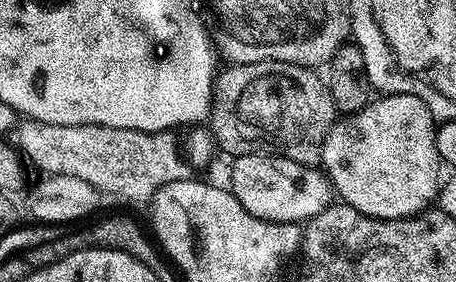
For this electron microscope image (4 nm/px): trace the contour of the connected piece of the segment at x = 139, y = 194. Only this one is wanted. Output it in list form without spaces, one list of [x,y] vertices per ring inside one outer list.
[[[26,119],[17,126],[17,133],[19,145],[17,148],[21,156],[29,164],[31,161],[39,169],[39,174],[76,175],[76,179],[84,179],[84,183],[92,183],[92,187],[97,189],[99,194],[111,193],[112,196],[123,197],[126,201],[149,202],[158,189],[170,183],[185,181],[191,176],[190,165],[182,158],[182,153],[178,150],[177,143],[174,142],[175,134],[170,131],[145,133],[144,131],[128,131],[120,127],[53,125]]]

